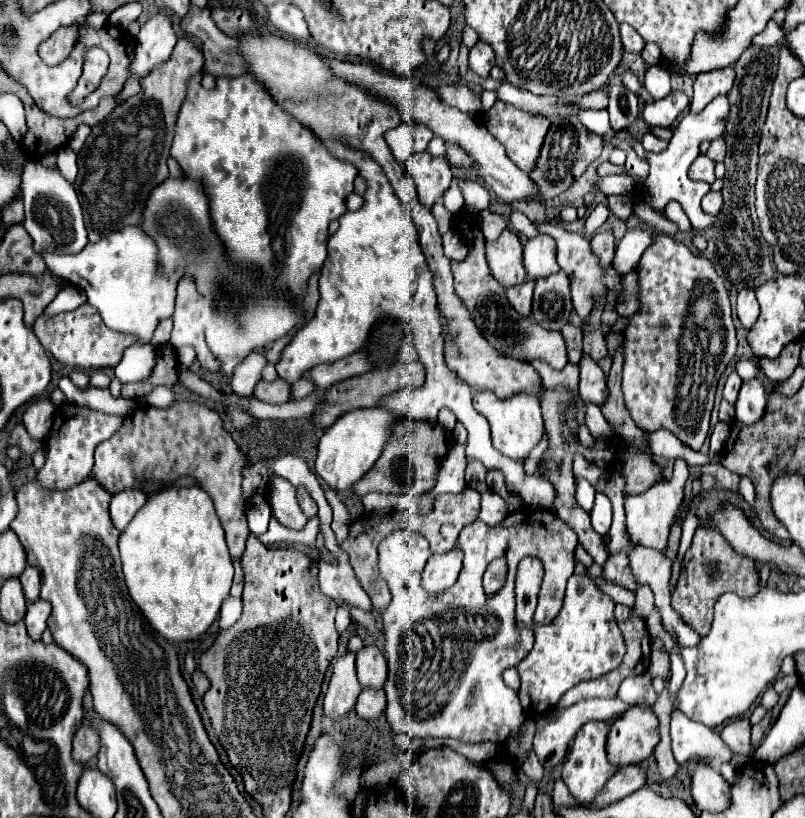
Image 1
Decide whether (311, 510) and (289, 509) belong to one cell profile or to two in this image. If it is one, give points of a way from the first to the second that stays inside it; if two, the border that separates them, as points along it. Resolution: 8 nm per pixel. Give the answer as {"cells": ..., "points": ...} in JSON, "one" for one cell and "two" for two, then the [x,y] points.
{"cells":"two","points":[[296,489],[296,497],[299,506],[301,507],[303,514],[308,519]]}

